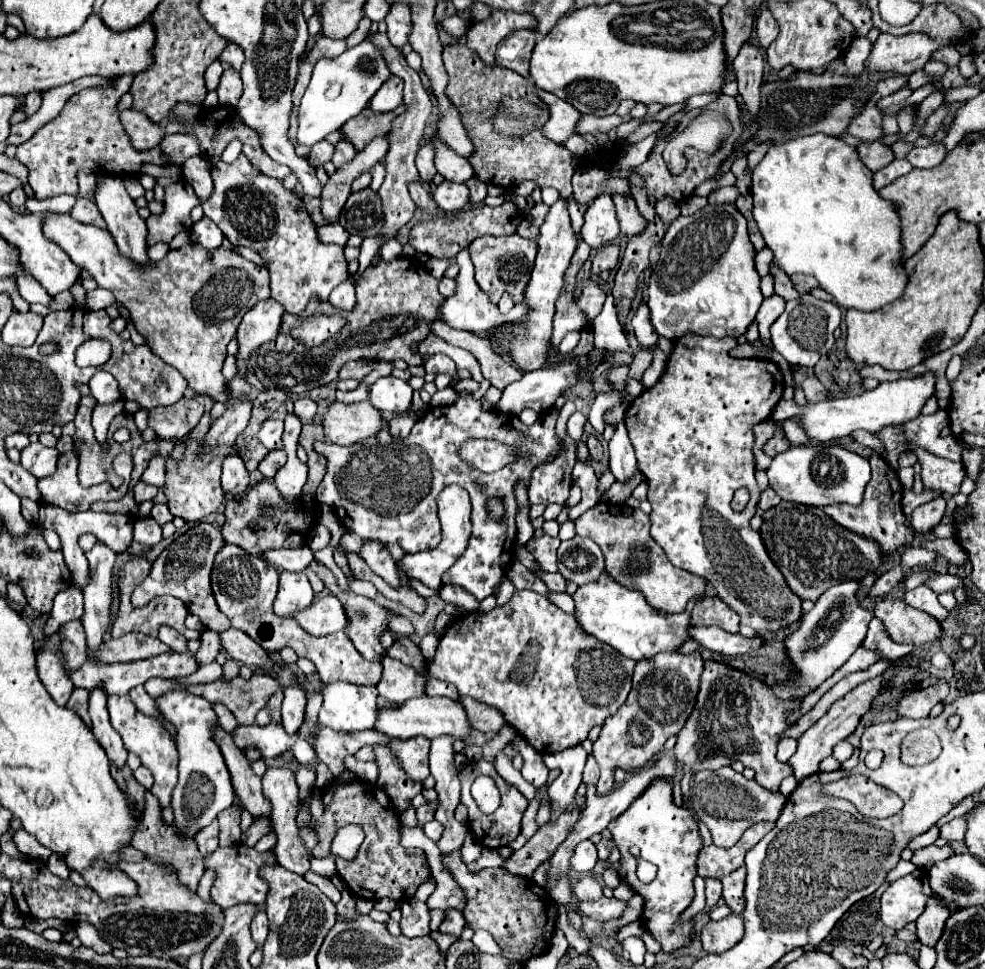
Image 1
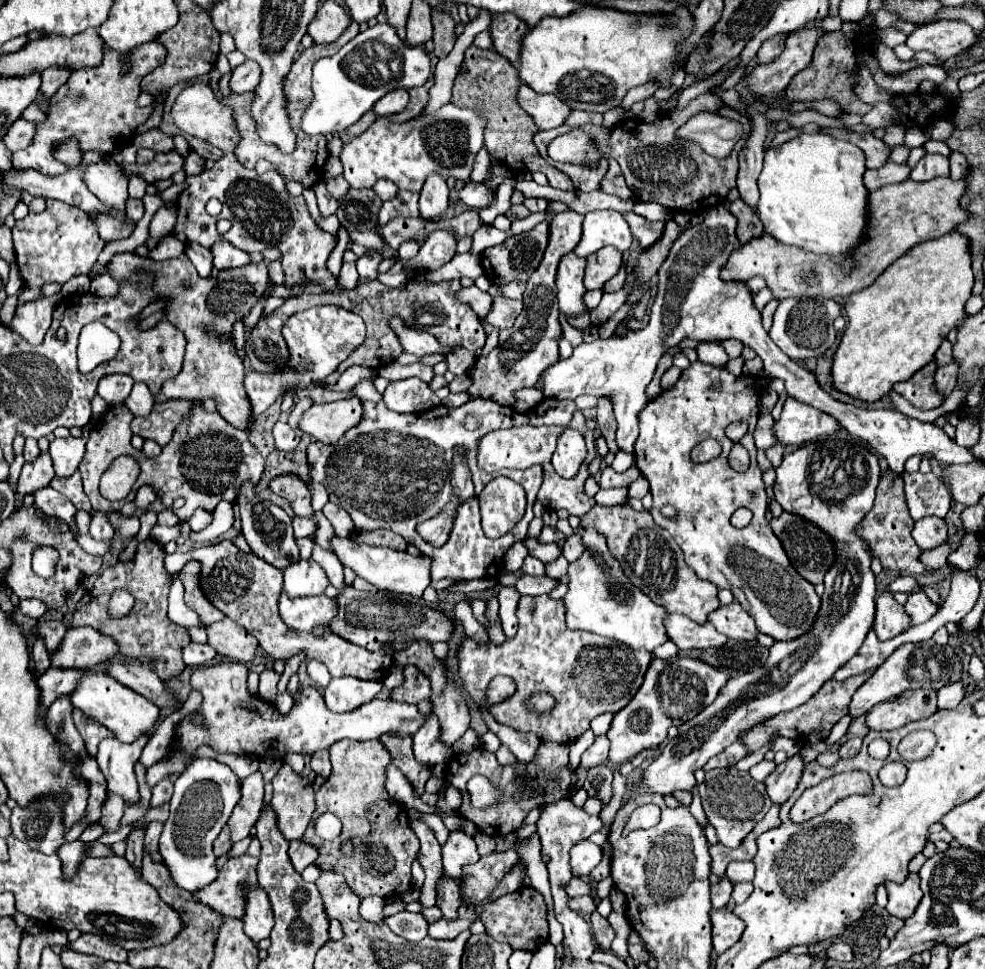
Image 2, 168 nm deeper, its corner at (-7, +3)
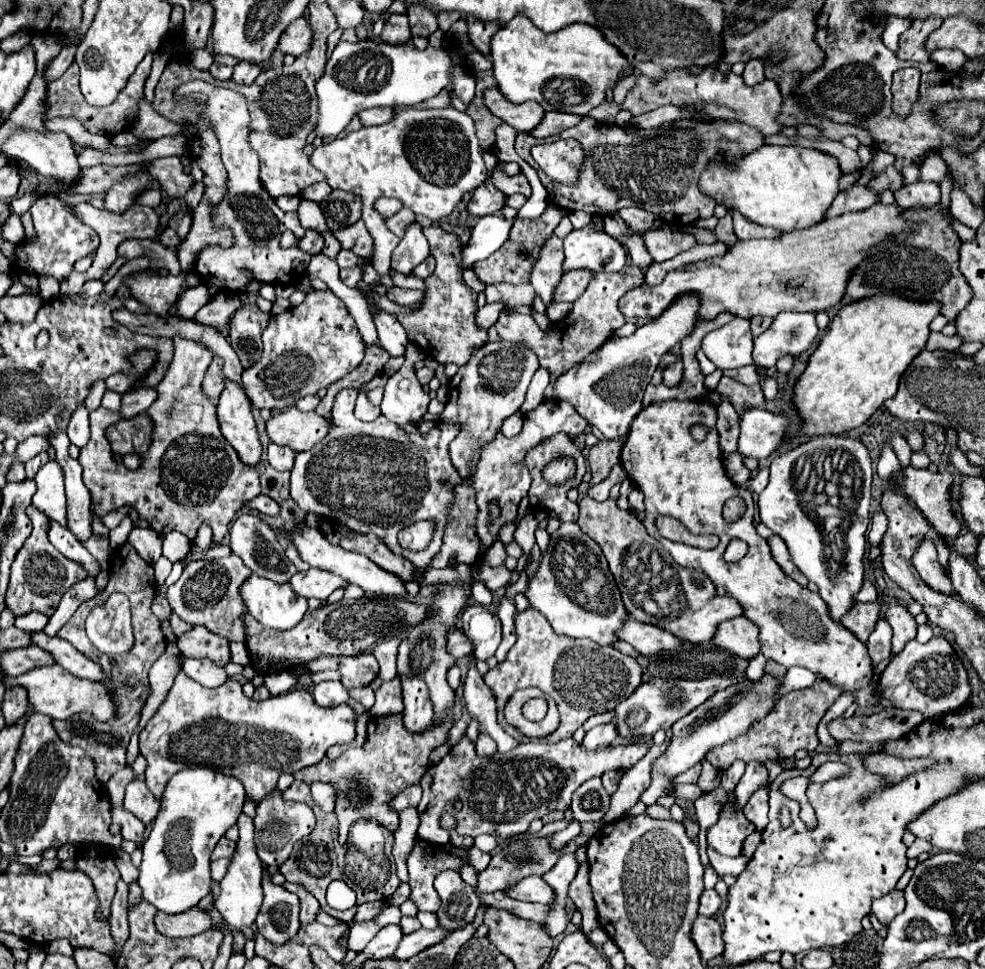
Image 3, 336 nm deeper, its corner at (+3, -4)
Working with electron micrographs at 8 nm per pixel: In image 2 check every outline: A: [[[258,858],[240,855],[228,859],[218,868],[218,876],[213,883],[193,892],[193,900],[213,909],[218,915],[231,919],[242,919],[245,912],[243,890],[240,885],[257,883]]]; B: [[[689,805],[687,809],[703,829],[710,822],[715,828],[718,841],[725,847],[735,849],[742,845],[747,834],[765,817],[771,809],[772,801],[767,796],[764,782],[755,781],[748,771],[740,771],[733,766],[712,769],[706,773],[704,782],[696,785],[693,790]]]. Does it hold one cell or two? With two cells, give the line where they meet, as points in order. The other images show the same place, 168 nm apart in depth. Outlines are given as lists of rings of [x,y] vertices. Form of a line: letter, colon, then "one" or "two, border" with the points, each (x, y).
A: one
B: two, border (698, 786), (697, 792), (700, 797), (700, 803), (708, 821)

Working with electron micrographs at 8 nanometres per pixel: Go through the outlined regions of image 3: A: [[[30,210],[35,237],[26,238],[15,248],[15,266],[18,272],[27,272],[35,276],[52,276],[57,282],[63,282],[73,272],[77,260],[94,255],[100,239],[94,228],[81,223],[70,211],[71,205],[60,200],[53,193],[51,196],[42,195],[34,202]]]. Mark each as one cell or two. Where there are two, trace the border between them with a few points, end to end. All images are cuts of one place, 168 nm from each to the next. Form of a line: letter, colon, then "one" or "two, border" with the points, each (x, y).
A: one

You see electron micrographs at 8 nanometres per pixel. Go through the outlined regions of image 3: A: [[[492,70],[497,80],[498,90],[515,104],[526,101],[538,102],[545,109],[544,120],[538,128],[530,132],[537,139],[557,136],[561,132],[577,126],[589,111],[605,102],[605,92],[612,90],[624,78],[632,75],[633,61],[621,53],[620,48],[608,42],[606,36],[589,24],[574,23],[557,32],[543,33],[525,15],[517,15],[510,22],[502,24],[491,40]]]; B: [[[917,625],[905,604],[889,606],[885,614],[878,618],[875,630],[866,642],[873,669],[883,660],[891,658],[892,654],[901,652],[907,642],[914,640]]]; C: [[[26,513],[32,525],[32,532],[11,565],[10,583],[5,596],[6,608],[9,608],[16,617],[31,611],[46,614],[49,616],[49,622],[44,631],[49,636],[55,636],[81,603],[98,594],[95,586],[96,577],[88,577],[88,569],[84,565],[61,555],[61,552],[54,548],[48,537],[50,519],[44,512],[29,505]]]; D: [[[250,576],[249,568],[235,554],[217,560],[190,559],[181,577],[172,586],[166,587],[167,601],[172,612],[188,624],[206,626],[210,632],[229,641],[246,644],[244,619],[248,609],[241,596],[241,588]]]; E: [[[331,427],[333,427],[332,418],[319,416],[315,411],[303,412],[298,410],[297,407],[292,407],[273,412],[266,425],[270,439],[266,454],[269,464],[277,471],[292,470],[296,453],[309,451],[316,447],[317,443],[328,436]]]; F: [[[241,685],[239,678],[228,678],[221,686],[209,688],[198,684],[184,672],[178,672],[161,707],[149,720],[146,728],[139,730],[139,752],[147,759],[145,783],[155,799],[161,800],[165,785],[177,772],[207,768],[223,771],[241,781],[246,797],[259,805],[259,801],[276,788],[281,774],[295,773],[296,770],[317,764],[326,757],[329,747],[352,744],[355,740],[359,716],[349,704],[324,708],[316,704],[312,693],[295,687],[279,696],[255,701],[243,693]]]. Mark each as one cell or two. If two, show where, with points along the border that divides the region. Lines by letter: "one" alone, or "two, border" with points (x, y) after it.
A: two, border (546, 113), (548, 111), (562, 111), (582, 116)
B: two, border (882, 616), (886, 619), (891, 629), (892, 653)
C: two, border (88, 577), (77, 581), (60, 598), (50, 617)
D: one
E: two, border (270, 441), (272, 440), (281, 445), (288, 445), (296, 452)
F: one

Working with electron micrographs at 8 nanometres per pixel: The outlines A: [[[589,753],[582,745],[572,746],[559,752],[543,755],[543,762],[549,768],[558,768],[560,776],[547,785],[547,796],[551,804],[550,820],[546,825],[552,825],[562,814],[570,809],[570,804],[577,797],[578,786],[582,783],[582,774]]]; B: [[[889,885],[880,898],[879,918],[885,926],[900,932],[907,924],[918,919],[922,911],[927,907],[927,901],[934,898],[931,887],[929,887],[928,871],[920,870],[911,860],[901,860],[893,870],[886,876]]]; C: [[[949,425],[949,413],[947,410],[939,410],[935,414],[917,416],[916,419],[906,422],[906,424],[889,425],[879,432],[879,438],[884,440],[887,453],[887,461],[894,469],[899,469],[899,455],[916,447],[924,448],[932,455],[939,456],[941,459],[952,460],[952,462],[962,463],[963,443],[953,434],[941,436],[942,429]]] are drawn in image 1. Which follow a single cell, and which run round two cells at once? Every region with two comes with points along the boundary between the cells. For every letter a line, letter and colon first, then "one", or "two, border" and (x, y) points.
A: one
B: two, border (917, 869), (894, 879), (889, 884)
C: one

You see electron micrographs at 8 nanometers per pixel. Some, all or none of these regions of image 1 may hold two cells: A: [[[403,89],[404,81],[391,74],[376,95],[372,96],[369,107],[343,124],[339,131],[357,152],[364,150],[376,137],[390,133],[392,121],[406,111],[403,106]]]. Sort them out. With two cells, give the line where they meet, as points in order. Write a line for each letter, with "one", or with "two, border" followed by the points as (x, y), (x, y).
A: two, border (402, 105), (398, 105), (390, 111), (380, 112), (368, 107)

